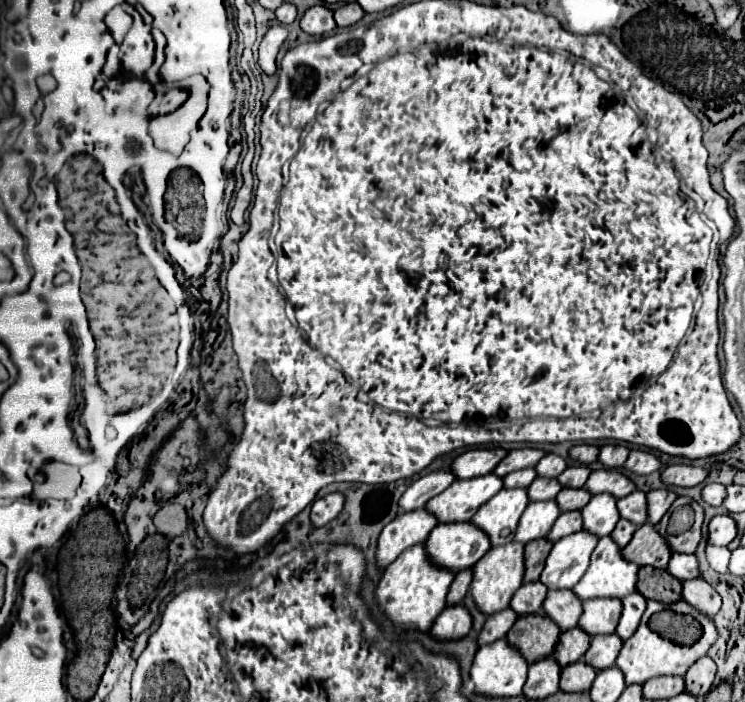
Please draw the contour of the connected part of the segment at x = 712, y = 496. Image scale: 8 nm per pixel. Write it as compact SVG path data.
M719 483L705 485L705 489L703 489L703 499L705 499L709 505L719 507L721 501L725 501L725 485L719 485Z

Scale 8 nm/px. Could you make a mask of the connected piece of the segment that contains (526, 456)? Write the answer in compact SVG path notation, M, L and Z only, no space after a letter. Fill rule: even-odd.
M523 447L523 449L515 449L509 451L507 457L493 469L493 473L497 473L499 477L505 477L511 471L517 469L525 469L525 467L535 467L537 461L545 455L545 451L535 449L535 447Z

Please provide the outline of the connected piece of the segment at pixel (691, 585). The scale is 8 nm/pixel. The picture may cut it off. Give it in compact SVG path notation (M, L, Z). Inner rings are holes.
M703 577L683 581L683 599L709 617L715 617L721 609L719 593Z

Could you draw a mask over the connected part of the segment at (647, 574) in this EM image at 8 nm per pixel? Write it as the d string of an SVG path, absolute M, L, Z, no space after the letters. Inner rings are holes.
M641 567L637 591L645 599L675 603L681 599L681 581L677 581L671 573L667 573L667 569Z

